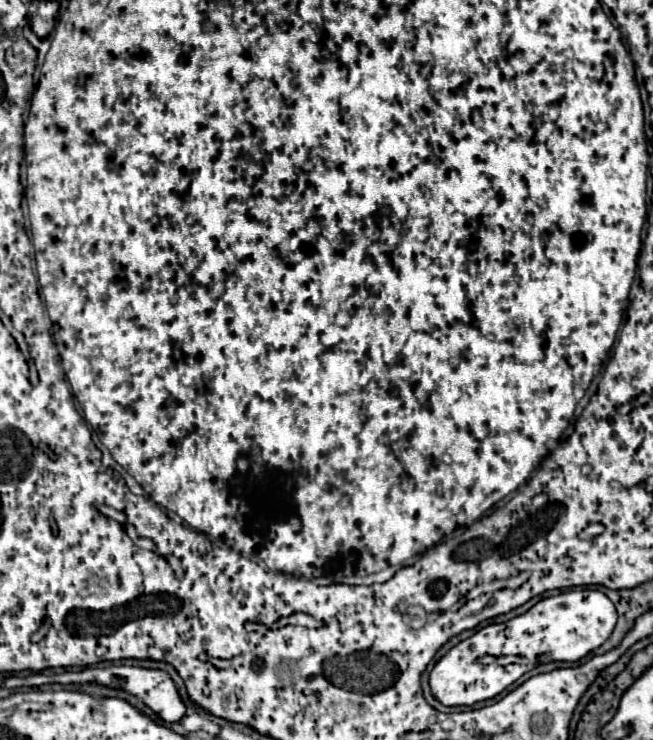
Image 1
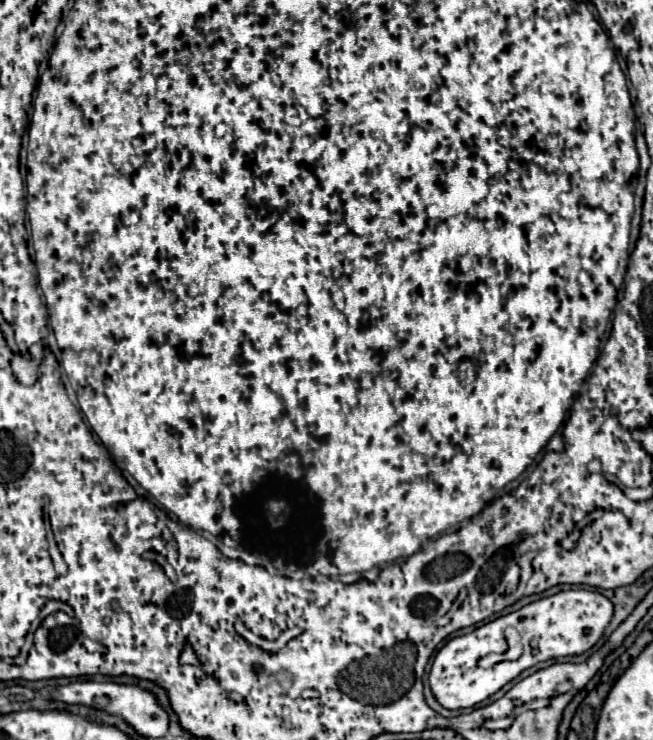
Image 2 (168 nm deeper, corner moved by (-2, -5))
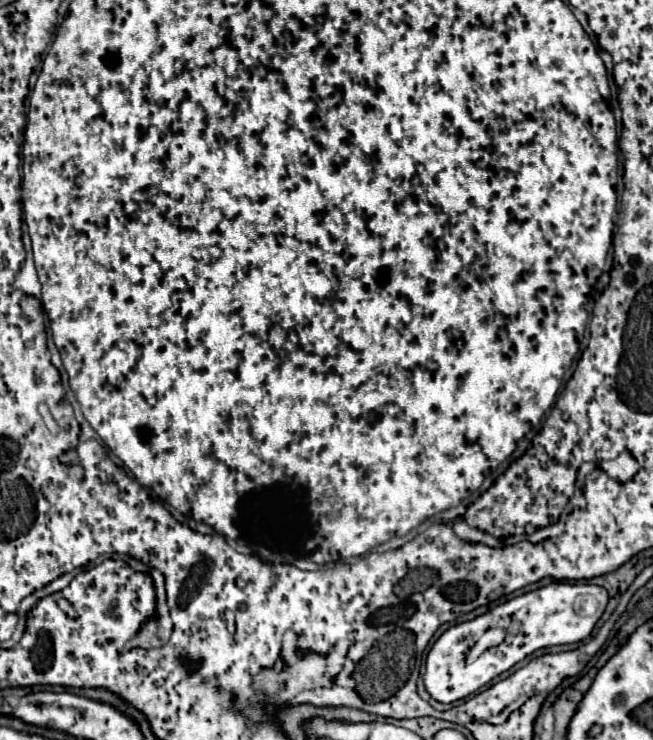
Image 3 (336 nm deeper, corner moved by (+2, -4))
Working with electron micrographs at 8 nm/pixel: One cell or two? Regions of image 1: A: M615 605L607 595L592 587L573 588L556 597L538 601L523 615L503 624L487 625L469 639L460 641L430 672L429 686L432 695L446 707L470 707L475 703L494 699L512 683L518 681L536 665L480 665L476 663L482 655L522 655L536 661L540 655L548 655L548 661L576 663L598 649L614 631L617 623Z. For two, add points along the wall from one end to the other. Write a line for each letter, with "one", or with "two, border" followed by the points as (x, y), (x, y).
A: one

